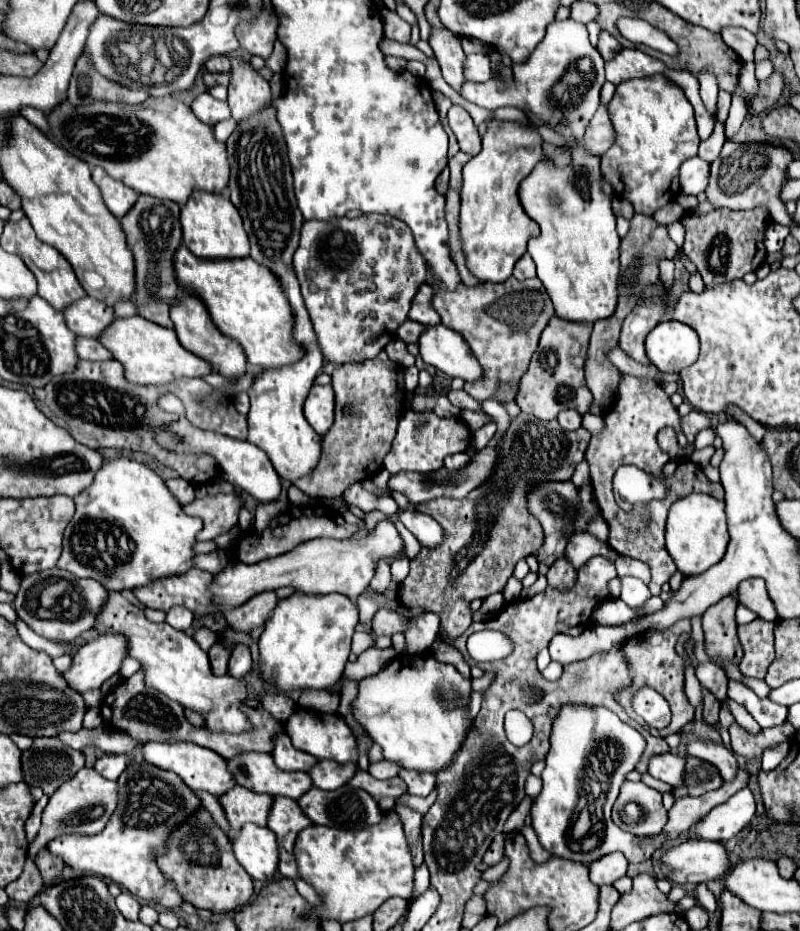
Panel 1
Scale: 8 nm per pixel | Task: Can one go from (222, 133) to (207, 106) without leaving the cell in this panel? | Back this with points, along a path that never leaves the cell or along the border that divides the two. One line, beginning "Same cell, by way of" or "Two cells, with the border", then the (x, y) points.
Two cells, with the border (213, 126), (215, 126), (217, 123), (226, 121), (227, 119), (231, 118)

